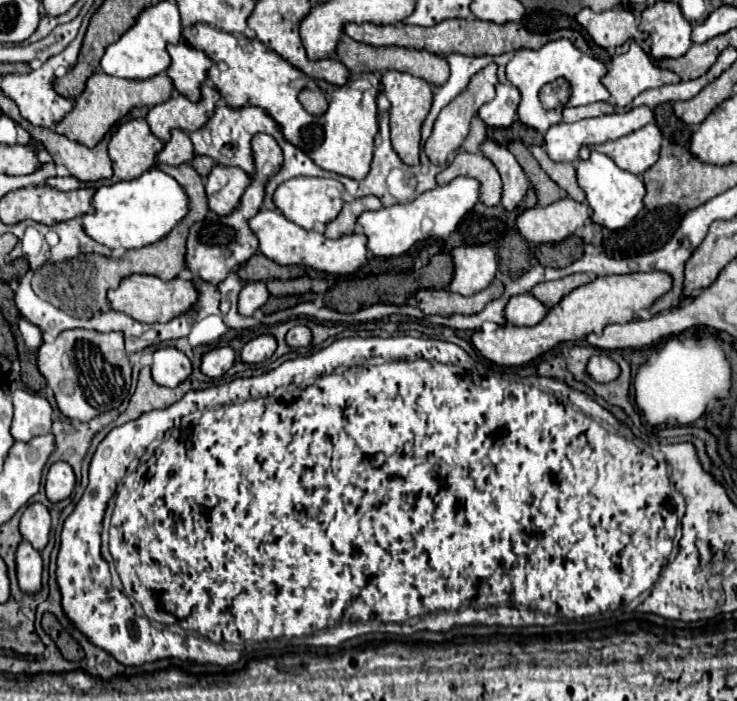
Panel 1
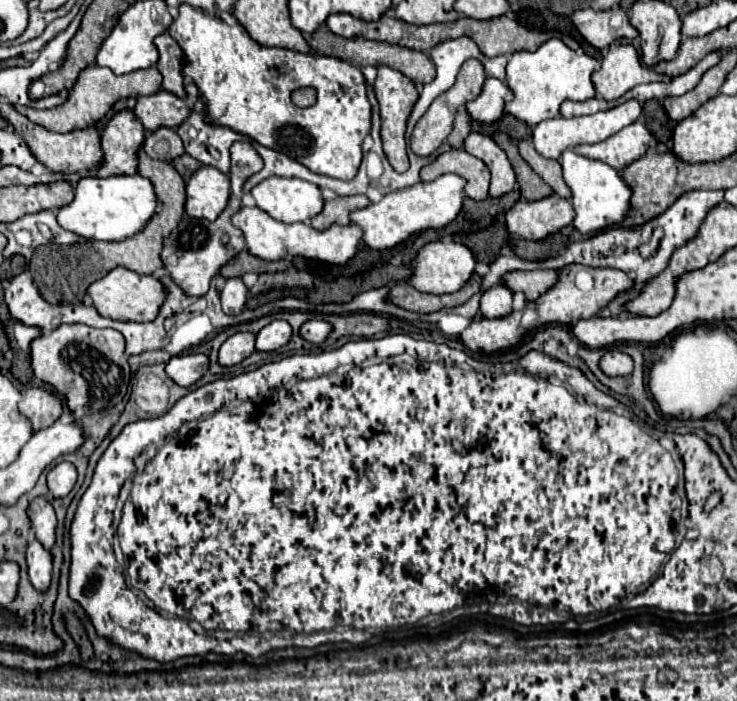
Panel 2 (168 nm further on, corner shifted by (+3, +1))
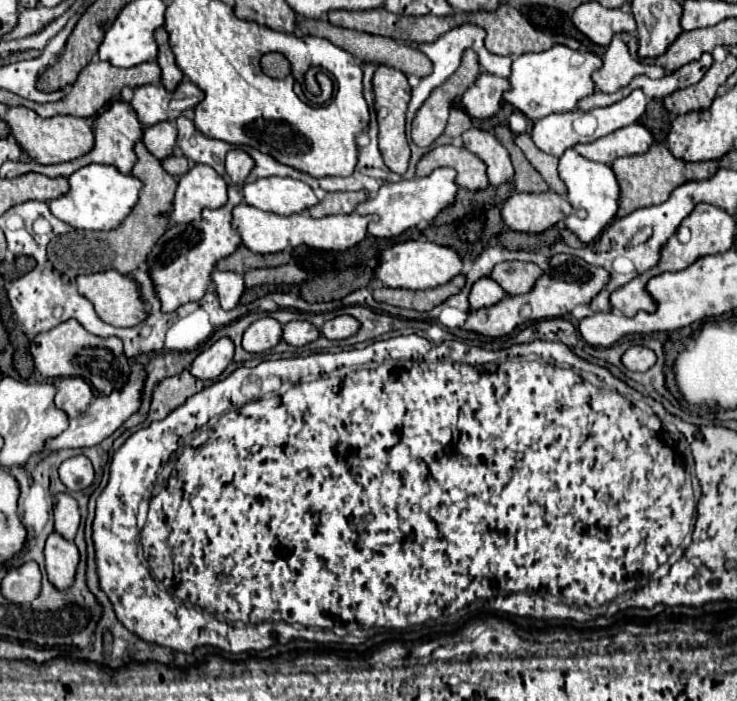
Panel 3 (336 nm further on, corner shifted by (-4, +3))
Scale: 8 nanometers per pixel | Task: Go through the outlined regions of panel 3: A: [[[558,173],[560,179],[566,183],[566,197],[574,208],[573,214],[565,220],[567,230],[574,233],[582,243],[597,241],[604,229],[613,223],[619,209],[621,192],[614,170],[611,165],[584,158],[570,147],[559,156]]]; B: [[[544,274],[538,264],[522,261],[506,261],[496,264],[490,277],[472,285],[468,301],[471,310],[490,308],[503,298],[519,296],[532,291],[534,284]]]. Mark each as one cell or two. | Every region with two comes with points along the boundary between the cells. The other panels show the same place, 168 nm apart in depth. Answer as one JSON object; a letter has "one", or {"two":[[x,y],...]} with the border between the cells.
{"A":"one","B":{"two":[[488,277],[491,277],[507,294]]}}

